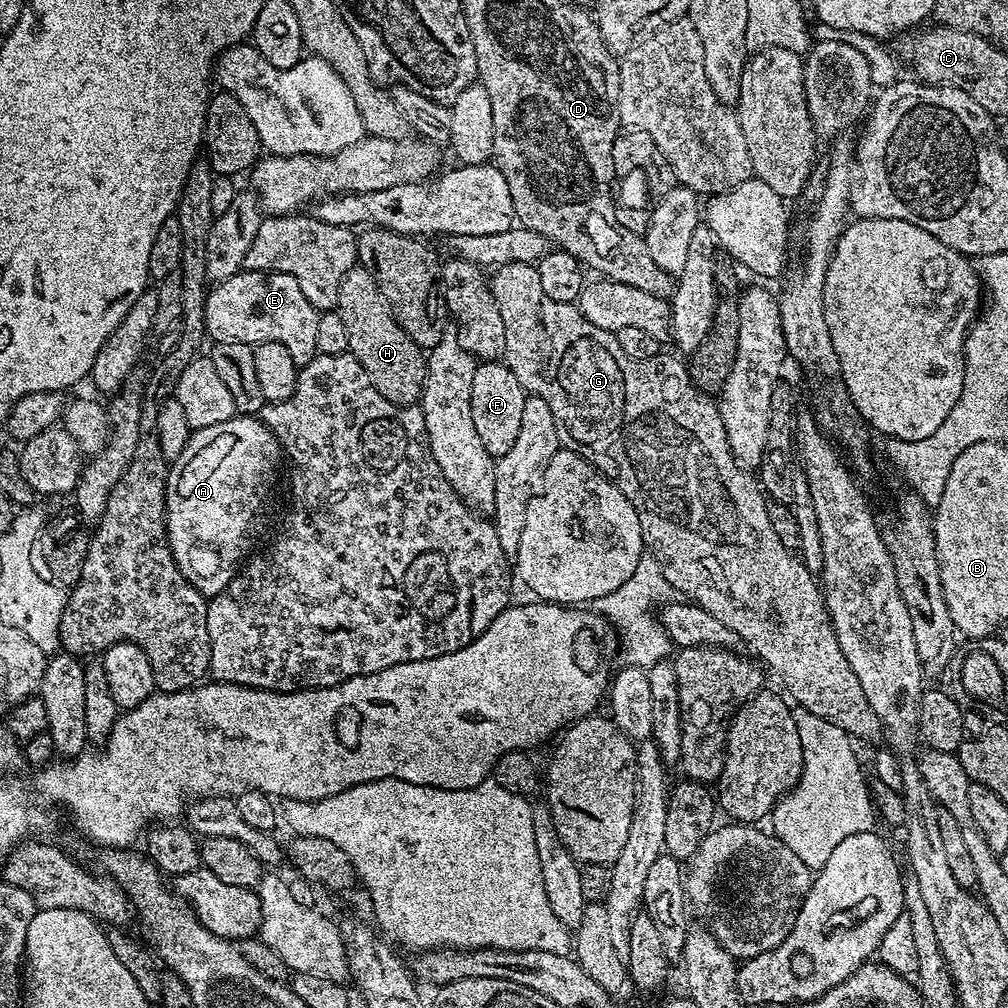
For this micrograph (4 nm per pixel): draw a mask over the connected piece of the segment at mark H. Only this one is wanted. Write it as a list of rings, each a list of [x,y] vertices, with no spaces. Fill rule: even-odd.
[[[362,267],[351,268],[342,278],[338,290],[338,302],[334,310],[342,318],[346,326],[346,334],[350,337],[348,352],[362,366],[362,370],[366,370],[374,390],[378,390],[378,394],[382,394],[382,398],[386,398],[386,402],[391,404],[415,405],[424,392],[424,379],[428,377],[426,352],[409,338],[406,330],[402,330],[402,326],[392,313],[392,307],[380,292],[376,279]]]

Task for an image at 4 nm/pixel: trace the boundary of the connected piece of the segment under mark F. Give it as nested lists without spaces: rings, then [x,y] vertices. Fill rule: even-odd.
[[[490,360],[477,363],[472,383],[470,414],[474,418],[474,430],[478,430],[478,439],[482,446],[494,458],[499,458],[514,446],[518,430],[522,426],[522,406],[526,393],[518,378],[508,369],[507,363]]]

